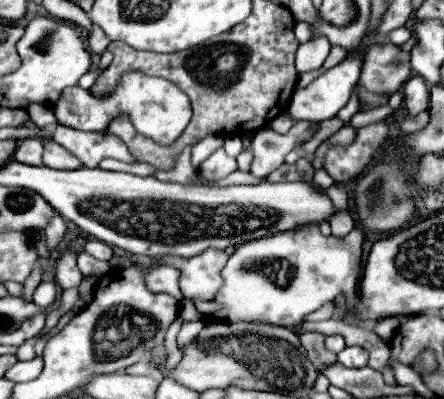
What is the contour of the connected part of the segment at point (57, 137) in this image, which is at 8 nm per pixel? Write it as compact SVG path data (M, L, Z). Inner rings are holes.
M57 124L53 140L63 148L67 148L71 154L75 154L87 168L97 168L103 158L133 162L133 156L129 154L123 140L119 140L111 132L107 134L81 132L81 130L73 130Z

